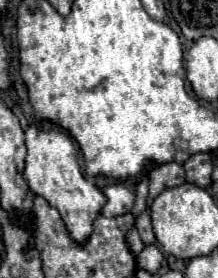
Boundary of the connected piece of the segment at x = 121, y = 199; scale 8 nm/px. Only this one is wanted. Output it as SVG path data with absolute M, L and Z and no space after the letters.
M123 184L104 187L102 193L108 197L108 203L102 207L104 217L116 217L130 213L134 207L134 193Z

